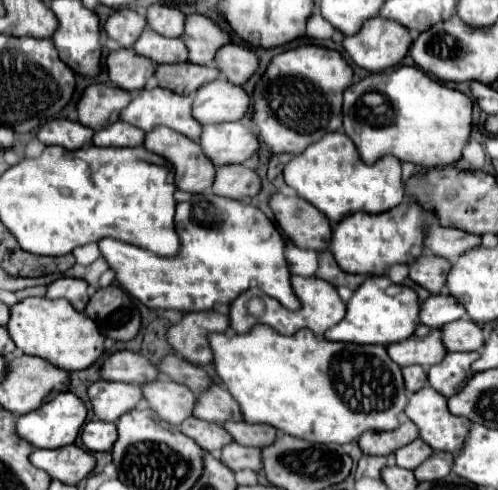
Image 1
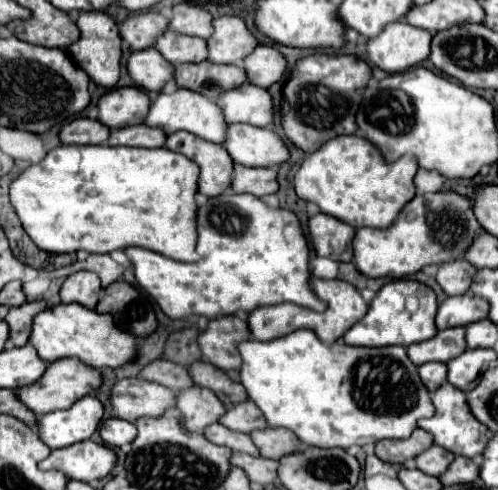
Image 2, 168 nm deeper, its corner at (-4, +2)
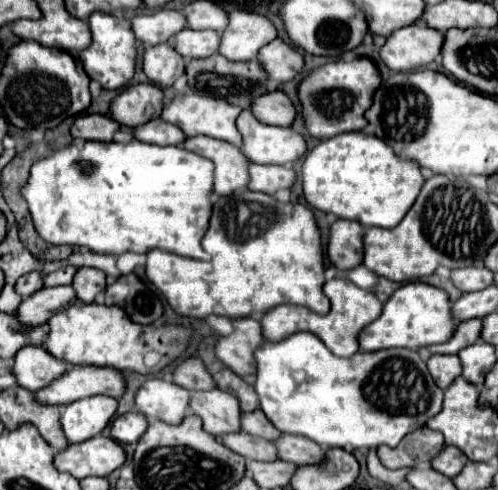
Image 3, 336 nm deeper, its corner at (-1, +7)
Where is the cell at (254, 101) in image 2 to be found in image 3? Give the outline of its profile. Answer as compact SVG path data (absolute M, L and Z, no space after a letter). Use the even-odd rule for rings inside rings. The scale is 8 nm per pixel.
M279 90L253 98L249 110L253 116L257 116L259 122L273 124L273 126L291 126L295 118L295 108L291 100Z

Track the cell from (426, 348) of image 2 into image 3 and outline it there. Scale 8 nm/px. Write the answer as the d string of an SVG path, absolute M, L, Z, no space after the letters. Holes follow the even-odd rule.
M479 318L459 322L453 336L447 342L427 346L427 350L431 354L457 354L461 348L475 344L479 340L479 332L481 332L481 320Z

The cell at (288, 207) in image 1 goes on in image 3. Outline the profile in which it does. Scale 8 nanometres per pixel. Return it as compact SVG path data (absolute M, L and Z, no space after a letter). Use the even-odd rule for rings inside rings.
M337 220L329 226L327 256L339 270L349 270L361 264L361 236L365 228L359 222Z

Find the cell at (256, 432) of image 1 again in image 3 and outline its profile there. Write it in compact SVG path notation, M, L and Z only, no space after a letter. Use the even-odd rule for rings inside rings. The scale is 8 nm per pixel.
M283 434L273 444L277 448L277 456L281 460L293 462L295 466L313 464L313 460L321 460L321 456L325 454L325 450L319 444L315 444L313 440L307 440L305 436L297 436L297 434Z

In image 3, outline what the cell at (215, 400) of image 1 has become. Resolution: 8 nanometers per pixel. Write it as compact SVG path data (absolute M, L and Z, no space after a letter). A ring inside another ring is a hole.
M259 408L241 414L241 430L265 440L277 440L277 436L281 436L281 432L267 420L267 416Z

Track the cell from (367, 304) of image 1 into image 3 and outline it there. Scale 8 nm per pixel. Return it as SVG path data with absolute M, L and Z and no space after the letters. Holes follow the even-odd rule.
M407 282L397 288L389 300L383 304L383 312L377 320L365 326L357 340L363 352L373 352L381 348L413 348L419 350L429 344L441 344L449 340L457 322L451 318L449 296L431 284L425 282Z

